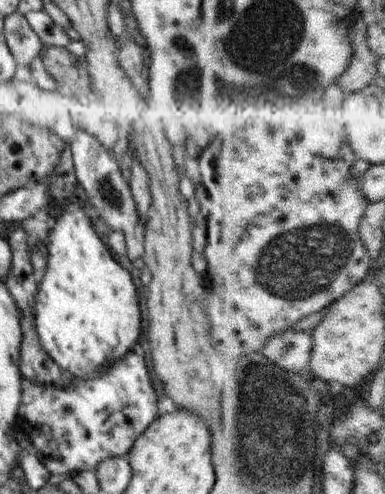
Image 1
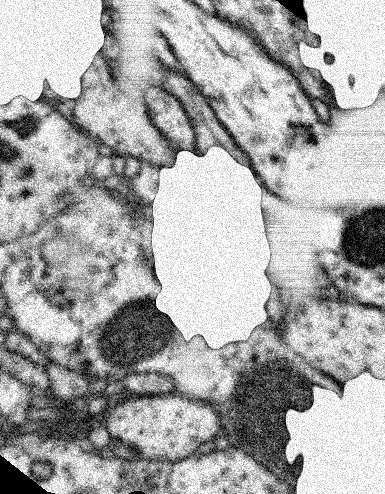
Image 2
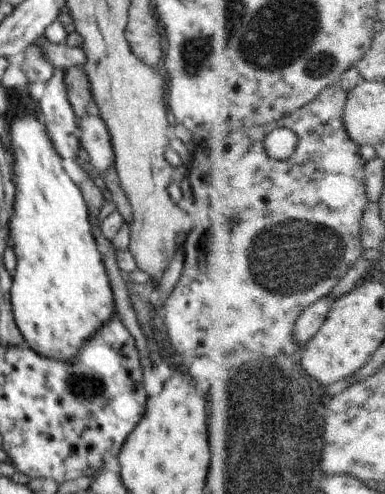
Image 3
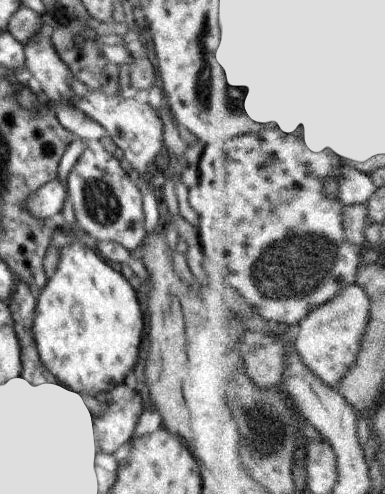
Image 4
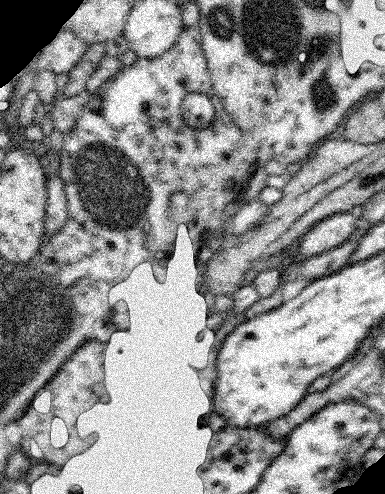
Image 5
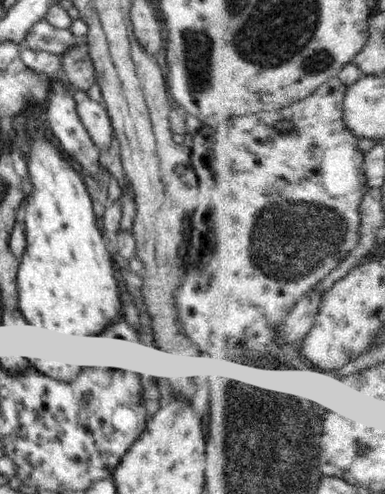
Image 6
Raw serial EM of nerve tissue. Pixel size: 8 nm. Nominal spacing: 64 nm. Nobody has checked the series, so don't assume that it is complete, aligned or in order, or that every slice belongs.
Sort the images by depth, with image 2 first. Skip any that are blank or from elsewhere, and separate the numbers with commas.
2, 5, 3, 6, 1, 4

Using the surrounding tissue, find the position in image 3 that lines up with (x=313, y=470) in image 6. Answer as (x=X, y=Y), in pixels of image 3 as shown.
(x=315, y=461)

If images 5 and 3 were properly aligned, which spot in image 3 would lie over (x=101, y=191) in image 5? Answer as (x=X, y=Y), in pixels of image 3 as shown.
(x=297, y=266)

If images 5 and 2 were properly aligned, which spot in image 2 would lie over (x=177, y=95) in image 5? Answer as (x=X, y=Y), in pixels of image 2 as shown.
(x=41, y=272)

